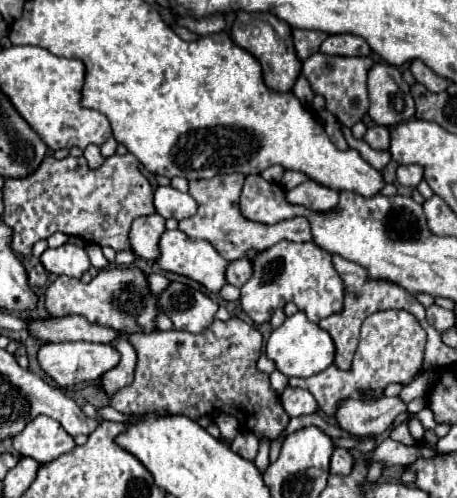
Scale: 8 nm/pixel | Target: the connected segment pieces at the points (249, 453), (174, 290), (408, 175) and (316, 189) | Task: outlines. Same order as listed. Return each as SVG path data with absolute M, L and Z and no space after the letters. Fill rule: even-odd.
M240 431L236 435L236 439L230 443L230 449L238 455L242 455L244 459L254 461L256 453L258 453L258 437L252 431Z
M170 283L170 287L160 293L158 307L172 319L174 329L190 333L206 331L218 311L218 303L214 303L208 295L182 283Z
M400 165L396 171L398 183L406 187L416 187L422 181L422 167L420 165Z
M308 179L308 181L300 183L298 187L294 187L292 191L288 191L286 193L286 199L290 203L298 203L298 205L304 205L308 209L330 211L338 203L338 191L328 189L324 185L318 185L312 179Z

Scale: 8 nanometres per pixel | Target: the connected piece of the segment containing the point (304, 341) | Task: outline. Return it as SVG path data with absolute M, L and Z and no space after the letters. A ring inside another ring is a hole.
M302 311L288 317L282 327L274 329L266 343L266 355L276 363L276 369L286 377L310 377L334 363L334 343L326 331L310 323Z

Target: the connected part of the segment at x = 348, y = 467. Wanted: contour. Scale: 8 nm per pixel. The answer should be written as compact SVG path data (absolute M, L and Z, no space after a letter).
M336 447L334 453L332 453L332 461L330 461L330 473L346 475L346 473L350 473L354 469L356 463L358 463L358 459L348 449Z

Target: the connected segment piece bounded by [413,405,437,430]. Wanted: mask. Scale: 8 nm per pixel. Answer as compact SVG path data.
M427 405L420 412L413 415L413 419L421 421L425 430L435 429L437 425L434 420L434 415Z

